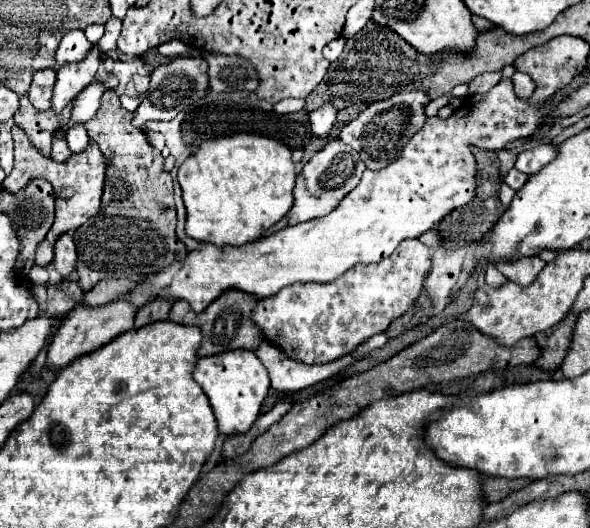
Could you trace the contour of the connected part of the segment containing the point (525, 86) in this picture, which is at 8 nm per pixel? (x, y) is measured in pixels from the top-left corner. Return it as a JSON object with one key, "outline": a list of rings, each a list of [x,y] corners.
{"outline":[[[516,71],[514,77],[512,77],[512,83],[514,83],[514,93],[516,93],[518,99],[528,99],[532,95],[532,91],[534,91],[532,79],[528,75],[524,75],[524,73]]]}

